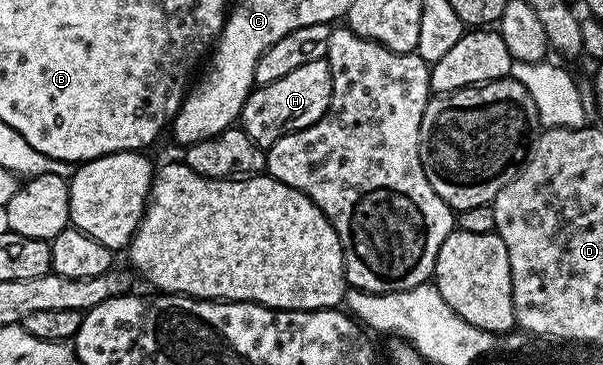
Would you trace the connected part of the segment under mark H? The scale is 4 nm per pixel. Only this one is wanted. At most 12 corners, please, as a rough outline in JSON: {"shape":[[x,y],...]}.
{"shape":[[326,58],[255,86],[238,121],[257,145],[317,124],[333,80]]}

